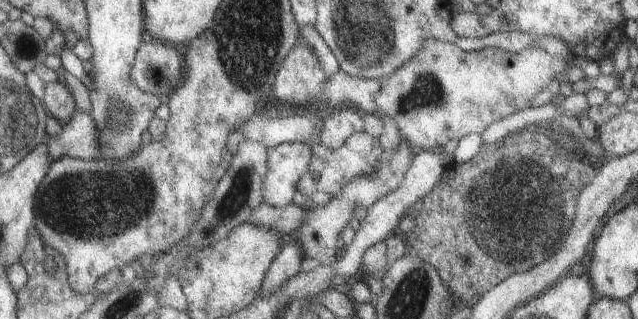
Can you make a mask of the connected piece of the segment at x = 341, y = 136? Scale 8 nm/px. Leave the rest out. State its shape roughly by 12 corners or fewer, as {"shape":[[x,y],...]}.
{"shape":[[335,107],[318,141],[329,149],[363,131],[361,111]]}

